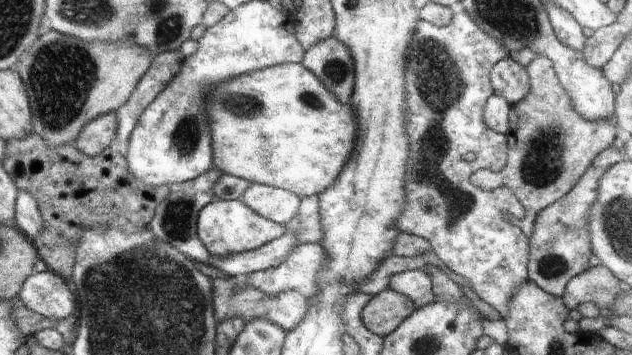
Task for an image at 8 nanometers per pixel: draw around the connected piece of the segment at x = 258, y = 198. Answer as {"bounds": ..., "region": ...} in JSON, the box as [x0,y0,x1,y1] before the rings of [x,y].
{"bounds":[241,185,299,226],"region":[[[253,185],[241,197],[243,203],[265,219],[287,226],[299,209],[299,197],[267,185]]]}

